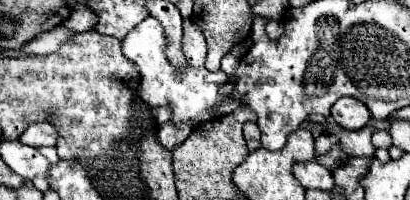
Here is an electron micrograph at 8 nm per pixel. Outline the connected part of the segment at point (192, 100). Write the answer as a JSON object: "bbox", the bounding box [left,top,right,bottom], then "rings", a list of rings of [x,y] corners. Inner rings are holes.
{"bbox":[121,17,227,123],"rings":[[[147,17],[141,21],[135,29],[127,33],[127,37],[121,41],[123,55],[137,67],[139,71],[139,97],[149,103],[151,107],[169,105],[173,109],[171,123],[205,123],[213,117],[217,117],[217,105],[221,103],[223,95],[219,95],[219,87],[227,85],[227,75],[223,71],[211,73],[207,69],[187,69],[187,71],[175,71],[171,69],[171,63],[167,63],[167,57],[163,57],[163,27],[155,17]]]}

